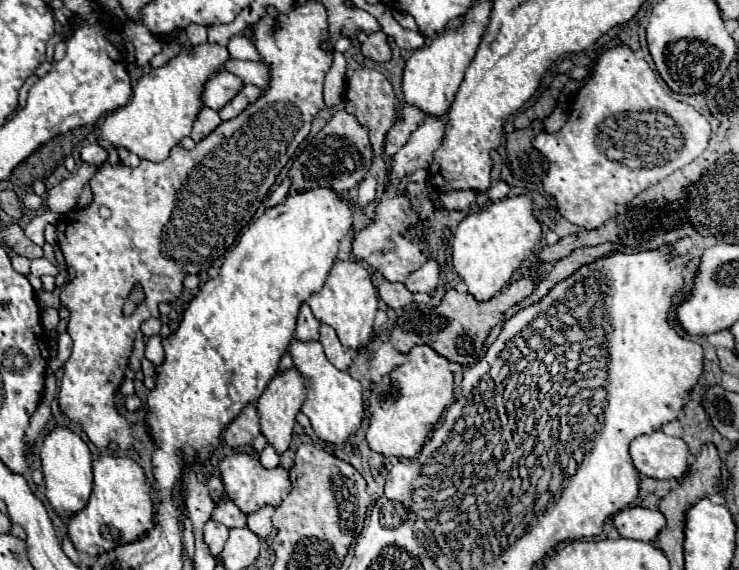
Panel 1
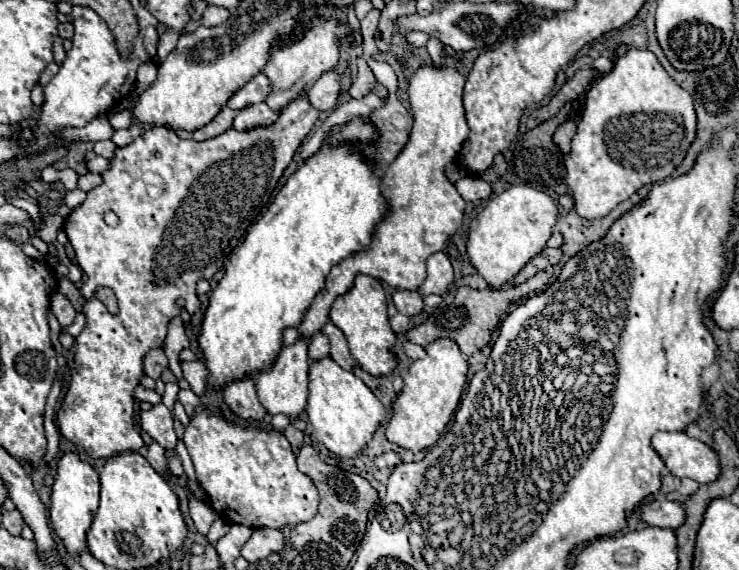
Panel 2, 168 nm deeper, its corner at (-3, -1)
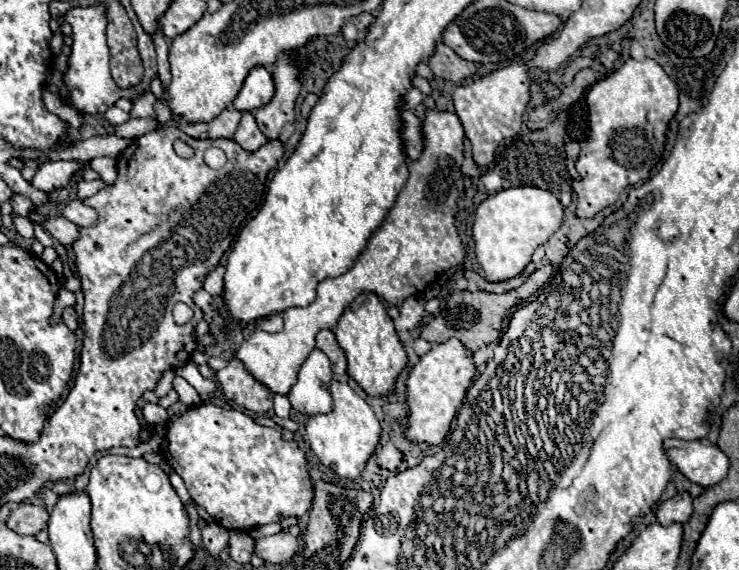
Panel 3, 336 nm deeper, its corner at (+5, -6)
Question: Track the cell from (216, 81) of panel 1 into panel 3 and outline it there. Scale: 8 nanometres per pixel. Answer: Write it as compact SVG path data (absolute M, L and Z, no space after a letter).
M256 67L250 71L248 79L244 81L244 87L240 89L238 97L234 99L234 109L238 111L254 111L262 105L266 105L274 95L274 83L264 67Z

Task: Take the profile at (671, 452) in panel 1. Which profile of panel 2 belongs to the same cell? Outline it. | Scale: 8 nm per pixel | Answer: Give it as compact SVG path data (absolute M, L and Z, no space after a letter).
M656 432L652 438L654 450L666 462L670 474L692 478L698 484L710 484L720 476L720 460L716 452L686 432Z

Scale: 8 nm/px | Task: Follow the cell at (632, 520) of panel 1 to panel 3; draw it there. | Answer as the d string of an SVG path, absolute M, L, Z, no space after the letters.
M678 493L656 507L656 521L660 525L686 523L690 515L692 515L692 497L688 493Z

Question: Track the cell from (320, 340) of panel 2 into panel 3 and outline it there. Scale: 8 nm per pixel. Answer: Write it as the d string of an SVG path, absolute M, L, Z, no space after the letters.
M314 349L306 363L300 367L298 383L292 387L288 395L292 407L306 417L332 411L332 397L328 391L330 381L330 361L320 349Z

